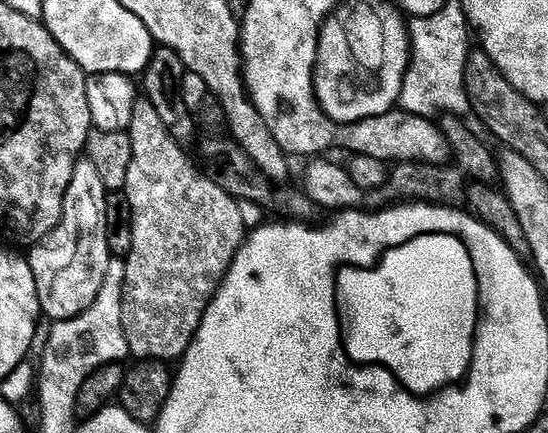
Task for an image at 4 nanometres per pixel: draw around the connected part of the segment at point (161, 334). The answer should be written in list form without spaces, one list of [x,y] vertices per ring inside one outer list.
[[[132,121],[127,130],[131,160],[123,196],[131,209],[131,250],[125,259],[122,330],[126,336],[127,349],[132,355],[174,363],[182,359],[195,338],[203,313],[214,300],[223,277],[233,264],[235,254],[245,241],[244,207],[219,188],[211,176],[198,174],[183,159],[184,151],[178,142],[168,137],[162,125],[139,121]]]

